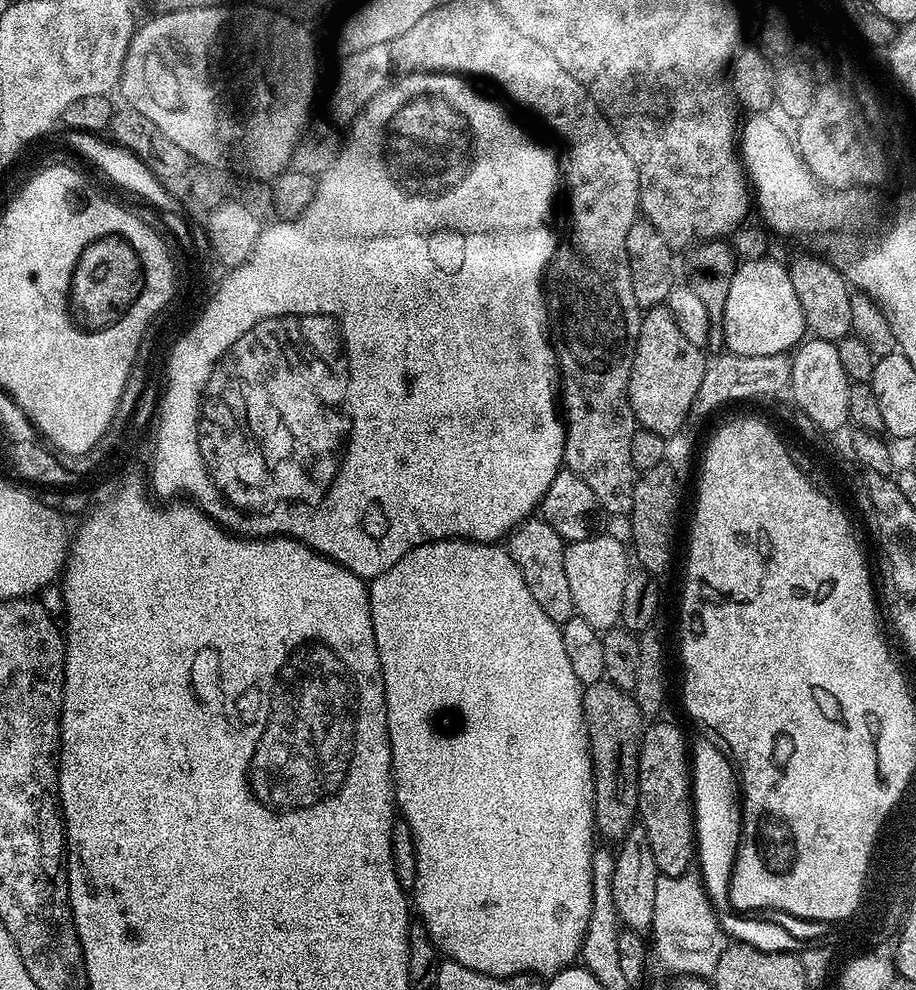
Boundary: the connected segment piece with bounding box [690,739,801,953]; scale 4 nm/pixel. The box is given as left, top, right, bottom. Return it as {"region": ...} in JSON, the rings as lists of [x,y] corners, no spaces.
{"region":[[[711,739],[708,740],[702,741],[697,748],[695,745],[690,752],[698,871],[703,879],[708,899],[719,913],[721,927],[733,941],[749,944],[763,952],[795,953],[801,947],[800,940],[796,936],[791,936],[782,925],[775,924],[772,920],[741,918],[729,911],[728,887],[732,881],[732,868],[736,865],[736,850],[740,846],[742,831],[742,796],[738,791],[738,776],[734,771],[733,761]]]}

